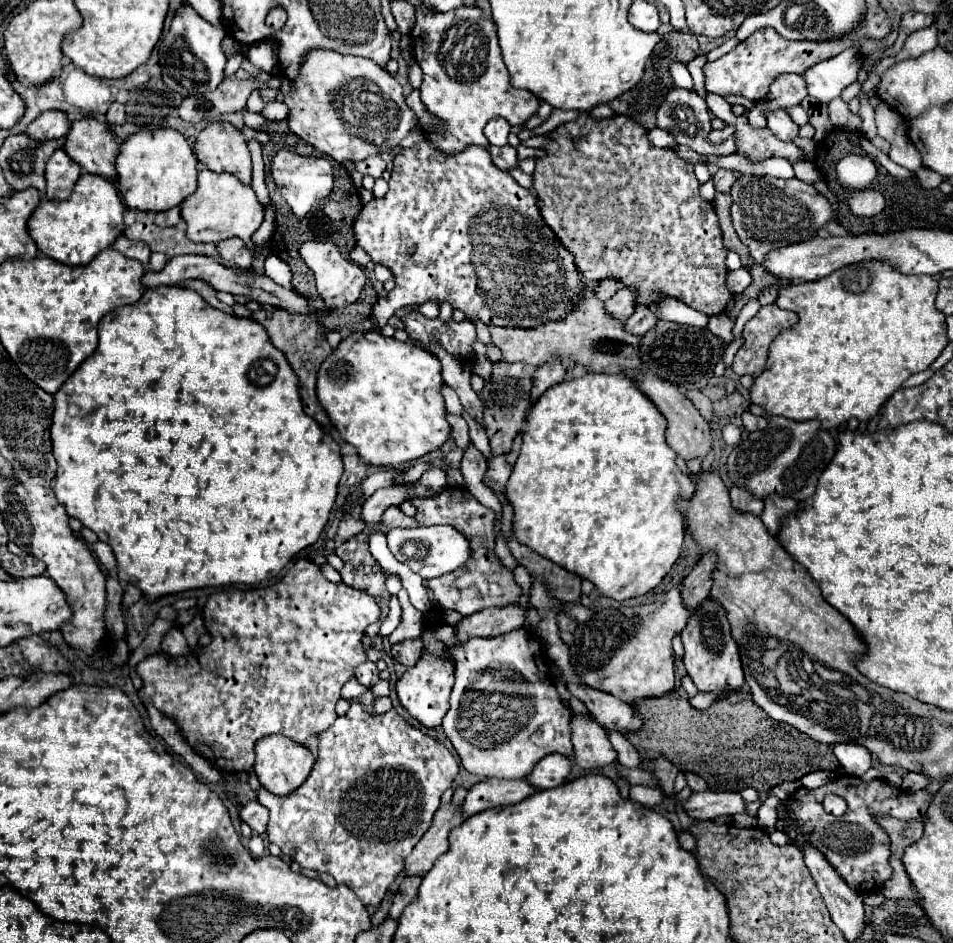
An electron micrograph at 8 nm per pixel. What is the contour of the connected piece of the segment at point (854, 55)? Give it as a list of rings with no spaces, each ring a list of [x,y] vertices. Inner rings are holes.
[[[845,49],[837,57],[825,59],[813,67],[809,67],[803,77],[807,83],[807,91],[811,97],[817,97],[825,103],[825,89],[845,89],[857,79],[859,71],[859,53],[855,49]]]

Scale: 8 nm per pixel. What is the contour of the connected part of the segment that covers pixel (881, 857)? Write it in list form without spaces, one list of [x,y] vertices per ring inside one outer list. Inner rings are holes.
[[[843,775],[819,789],[799,787],[787,799],[787,805],[791,807],[795,819],[787,823],[783,829],[789,833],[791,843],[795,845],[801,845],[803,841],[811,841],[821,853],[825,853],[827,861],[837,869],[837,873],[847,881],[849,887],[853,887],[859,893],[867,893],[867,891],[877,891],[891,877],[891,865],[889,865],[891,839],[879,827],[877,817],[887,813],[901,821],[911,821],[913,817],[927,819],[927,809],[931,801],[933,801],[933,793],[927,789],[909,793],[899,787],[893,787],[883,779],[861,781],[859,777]],[[827,793],[835,793],[847,801],[849,807],[845,815],[835,817],[823,809],[823,799]]]

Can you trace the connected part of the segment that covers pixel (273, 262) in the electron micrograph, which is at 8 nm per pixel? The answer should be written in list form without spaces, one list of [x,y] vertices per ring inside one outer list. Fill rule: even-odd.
[[[275,255],[267,257],[267,261],[264,263],[264,271],[265,275],[275,283],[292,288],[291,279],[293,273],[291,273],[291,269],[287,267],[287,263],[283,263],[279,257],[275,257]]]

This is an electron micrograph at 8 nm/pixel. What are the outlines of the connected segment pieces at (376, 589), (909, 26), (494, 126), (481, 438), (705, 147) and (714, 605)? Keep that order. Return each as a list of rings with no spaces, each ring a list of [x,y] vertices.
[[[365,527],[359,535],[339,545],[335,553],[345,561],[341,569],[341,579],[349,587],[373,595],[375,601],[381,605],[381,621],[383,621],[389,605],[389,591],[385,589],[387,575],[383,573],[381,565],[375,561],[375,557],[369,551],[369,537],[371,537],[371,529]]]
[[[917,11],[905,13],[905,15],[901,17],[901,23],[899,23],[899,37],[897,37],[895,45],[893,45],[891,49],[887,49],[885,55],[895,55],[895,53],[899,53],[909,33],[913,33],[913,31],[917,31],[917,29],[923,29],[923,27],[929,27],[933,21],[935,21],[935,17],[933,17],[933,15],[927,15],[927,13],[917,13]]]
[[[499,117],[497,119],[493,119],[493,121],[489,121],[487,125],[485,125],[485,137],[489,139],[489,143],[493,143],[493,145],[505,145],[507,143],[507,137],[509,137],[509,133],[511,133],[511,125],[509,125],[509,121],[501,121]]]
[[[463,413],[463,415],[465,415],[465,421],[469,423],[469,435],[471,435],[473,445],[483,453],[483,457],[487,459],[487,463],[493,461],[493,451],[491,451],[491,445],[489,445],[489,439],[487,439],[485,429],[479,423],[475,423],[467,413]]]
[[[673,87],[669,89],[669,93],[665,93],[661,105],[655,111],[657,117],[657,127],[671,133],[673,139],[677,141],[677,145],[687,145],[689,149],[701,153],[701,155],[731,155],[735,151],[735,141],[733,137],[729,137],[725,141],[725,145],[713,145],[707,135],[711,131],[711,119],[709,119],[709,111],[705,105],[705,99],[693,89],[681,89],[681,87]]]
[[[707,597],[699,609],[689,617],[683,633],[681,633],[683,645],[685,645],[685,667],[687,675],[693,679],[699,691],[721,691],[721,689],[737,689],[745,683],[743,679],[743,667],[741,667],[741,655],[739,645],[733,641],[729,621],[725,617],[725,609],[713,597]]]

